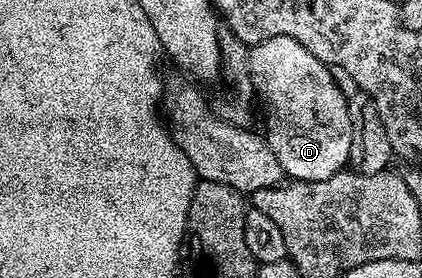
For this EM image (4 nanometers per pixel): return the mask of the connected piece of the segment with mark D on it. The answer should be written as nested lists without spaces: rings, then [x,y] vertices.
[[[274,36],[270,40],[262,40],[249,49],[248,55],[253,91],[268,109],[266,141],[278,164],[282,164],[285,175],[298,182],[313,182],[326,180],[345,169],[350,156],[352,125],[348,99],[345,91],[340,91],[339,84],[332,79],[333,71],[319,62],[313,54],[306,52],[306,48],[302,48],[302,44],[298,44],[298,40],[290,36]]]

